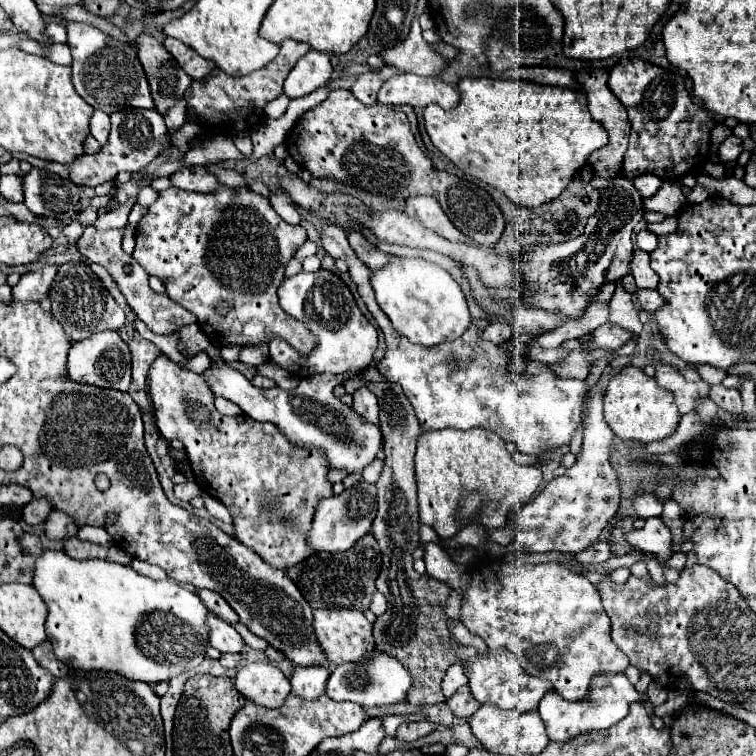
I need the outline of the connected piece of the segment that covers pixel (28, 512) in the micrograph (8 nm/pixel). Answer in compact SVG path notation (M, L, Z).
M45 498L31 500L27 506L23 506L23 520L25 520L25 524L35 526L35 524L45 522L45 518L49 516L49 512L51 512L49 500L45 500Z

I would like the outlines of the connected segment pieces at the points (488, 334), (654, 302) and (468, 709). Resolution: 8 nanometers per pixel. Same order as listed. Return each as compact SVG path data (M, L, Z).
M497 321L490 323L482 332L482 338L484 340L493 342L495 344L504 343L510 340L511 337L512 331L510 326Z
M639 289L638 301L645 312L655 312L663 304L662 296L653 289Z
M461 686L449 700L447 700L447 706L453 710L455 716L459 718L469 718L477 708L481 708L479 702L475 702L475 698L471 696L471 690L469 686Z

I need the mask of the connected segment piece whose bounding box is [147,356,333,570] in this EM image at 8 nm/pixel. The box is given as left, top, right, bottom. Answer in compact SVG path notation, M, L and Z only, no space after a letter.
M159 356L147 376L149 396L155 406L155 422L165 440L181 440L185 446L187 460L195 474L195 482L203 492L223 502L233 518L235 538L247 548L257 552L269 566L287 570L297 562L303 562L313 554L307 544L311 532L311 522L317 504L333 496L331 482L327 478L329 466L323 450L299 448L291 444L271 422L257 422L249 416L225 416L213 406L213 394L201 374L183 370L179 364L171 362L167 356Z

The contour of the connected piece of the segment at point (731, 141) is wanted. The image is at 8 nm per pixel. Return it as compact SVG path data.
M729 136L729 138L721 144L717 156L719 156L719 160L721 160L723 164L729 164L729 162L735 162L737 156L739 156L741 152L743 152L741 138L737 138L737 136Z

